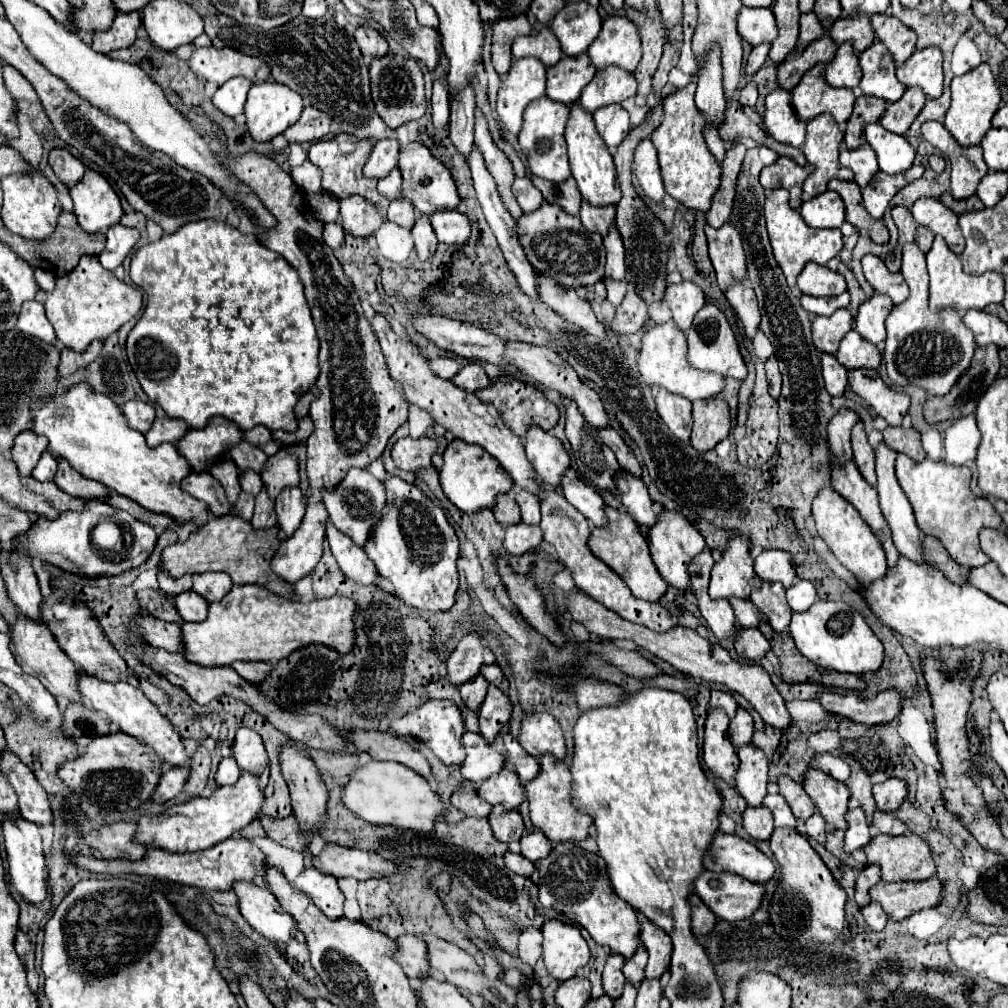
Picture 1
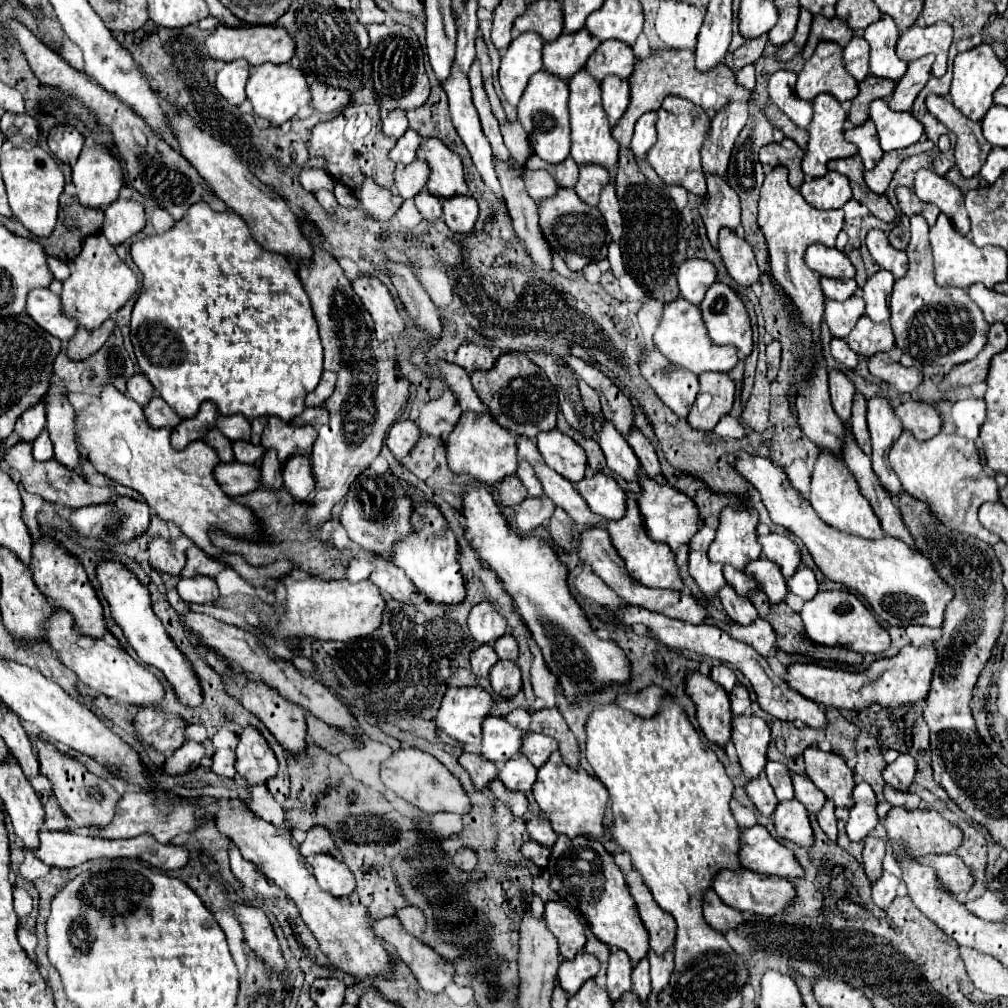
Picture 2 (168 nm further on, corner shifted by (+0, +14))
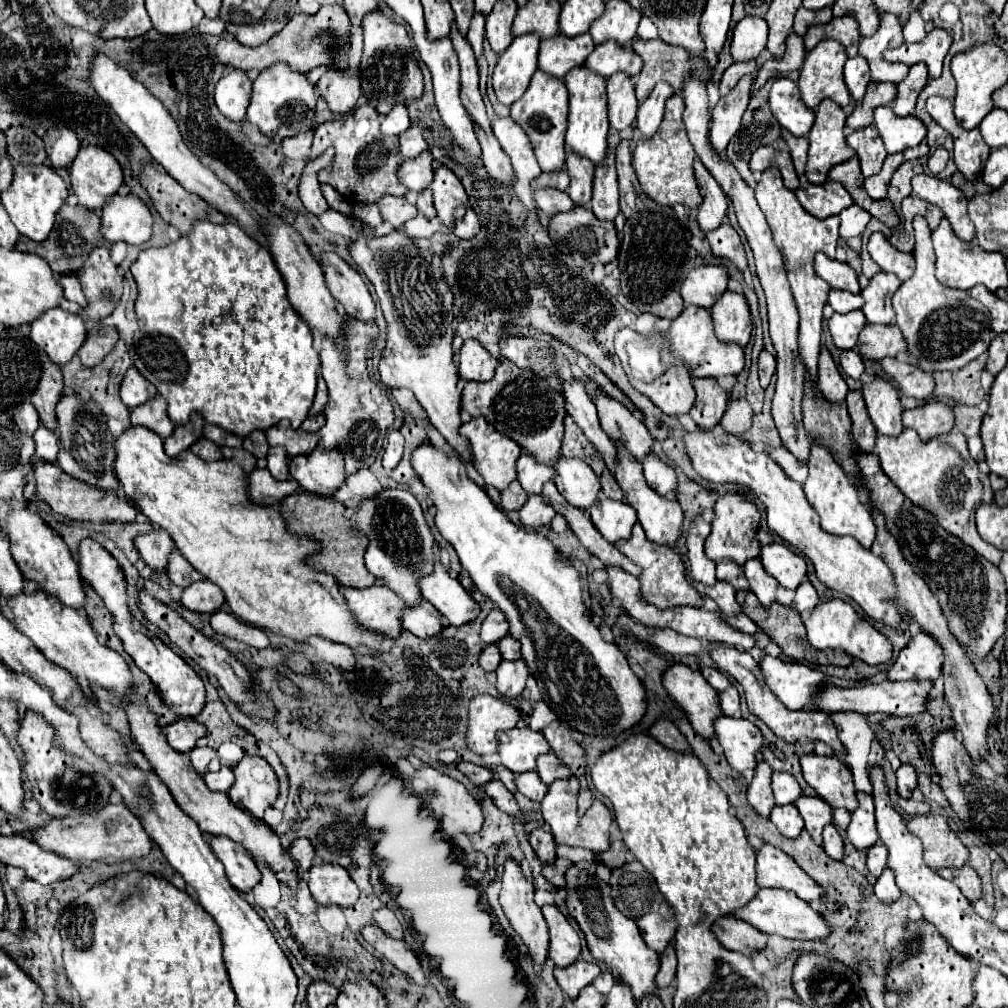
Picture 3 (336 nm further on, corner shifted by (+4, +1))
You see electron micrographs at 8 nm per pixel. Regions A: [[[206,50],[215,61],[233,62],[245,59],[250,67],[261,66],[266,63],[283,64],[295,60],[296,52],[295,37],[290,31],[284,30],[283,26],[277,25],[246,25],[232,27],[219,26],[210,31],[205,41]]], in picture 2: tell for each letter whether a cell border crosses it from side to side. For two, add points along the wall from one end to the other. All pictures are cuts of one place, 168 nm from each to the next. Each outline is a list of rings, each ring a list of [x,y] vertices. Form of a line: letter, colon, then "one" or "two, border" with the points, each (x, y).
A: one

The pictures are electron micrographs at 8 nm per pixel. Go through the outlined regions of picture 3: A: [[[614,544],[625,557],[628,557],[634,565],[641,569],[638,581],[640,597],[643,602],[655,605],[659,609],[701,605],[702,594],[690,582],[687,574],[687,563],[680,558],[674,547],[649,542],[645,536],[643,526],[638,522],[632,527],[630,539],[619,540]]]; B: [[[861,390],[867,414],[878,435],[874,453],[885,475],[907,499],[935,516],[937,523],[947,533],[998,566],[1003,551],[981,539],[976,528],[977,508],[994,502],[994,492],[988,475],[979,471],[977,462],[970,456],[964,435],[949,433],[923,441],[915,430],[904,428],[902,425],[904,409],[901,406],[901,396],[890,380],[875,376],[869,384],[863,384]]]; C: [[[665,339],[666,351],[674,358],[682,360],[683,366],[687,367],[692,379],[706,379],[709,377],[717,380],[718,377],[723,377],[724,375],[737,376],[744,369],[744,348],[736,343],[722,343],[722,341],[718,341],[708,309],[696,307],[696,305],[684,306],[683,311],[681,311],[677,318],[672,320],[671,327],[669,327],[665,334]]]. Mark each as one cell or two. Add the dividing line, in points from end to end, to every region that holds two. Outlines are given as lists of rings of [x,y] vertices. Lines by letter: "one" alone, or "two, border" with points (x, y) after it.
A: one
B: two, border (904, 428), (898, 435), (878, 436)
C: one

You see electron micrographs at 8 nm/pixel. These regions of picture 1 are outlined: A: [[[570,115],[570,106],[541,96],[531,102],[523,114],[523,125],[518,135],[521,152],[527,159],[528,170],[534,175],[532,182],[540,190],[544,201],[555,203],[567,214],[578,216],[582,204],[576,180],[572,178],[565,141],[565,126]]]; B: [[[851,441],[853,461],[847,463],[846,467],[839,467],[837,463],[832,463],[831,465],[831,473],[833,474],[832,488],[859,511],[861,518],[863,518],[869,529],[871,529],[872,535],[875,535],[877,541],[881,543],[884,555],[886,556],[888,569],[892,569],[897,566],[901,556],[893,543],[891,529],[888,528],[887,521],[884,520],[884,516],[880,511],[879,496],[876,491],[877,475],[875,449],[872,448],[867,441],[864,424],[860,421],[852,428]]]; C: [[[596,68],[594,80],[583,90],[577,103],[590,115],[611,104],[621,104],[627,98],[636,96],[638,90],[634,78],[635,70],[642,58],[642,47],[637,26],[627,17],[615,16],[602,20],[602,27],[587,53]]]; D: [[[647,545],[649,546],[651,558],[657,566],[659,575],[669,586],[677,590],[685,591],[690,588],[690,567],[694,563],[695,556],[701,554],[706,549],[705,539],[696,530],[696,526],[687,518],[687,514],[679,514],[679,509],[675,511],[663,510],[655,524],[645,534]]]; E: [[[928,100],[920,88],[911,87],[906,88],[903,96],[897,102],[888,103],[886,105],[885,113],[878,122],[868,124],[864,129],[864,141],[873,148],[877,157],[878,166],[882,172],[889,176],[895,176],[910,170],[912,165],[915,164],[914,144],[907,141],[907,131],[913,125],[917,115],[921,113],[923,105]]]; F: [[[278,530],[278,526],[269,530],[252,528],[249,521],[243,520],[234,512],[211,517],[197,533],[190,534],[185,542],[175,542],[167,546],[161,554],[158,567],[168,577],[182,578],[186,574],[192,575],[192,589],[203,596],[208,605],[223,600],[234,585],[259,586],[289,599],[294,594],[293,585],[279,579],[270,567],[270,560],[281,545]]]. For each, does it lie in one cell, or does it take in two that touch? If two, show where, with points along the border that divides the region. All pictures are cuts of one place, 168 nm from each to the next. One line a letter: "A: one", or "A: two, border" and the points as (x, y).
A: two, border (534, 177), (542, 177), (555, 182), (562, 181), (569, 176), (571, 177)
B: two, border (853, 461), (853, 465), (860, 475), (871, 486), (875, 487)
C: two, border (596, 72), (603, 71), (609, 66), (618, 66), (633, 74)
D: one
E: two, border (877, 123), (889, 131), (905, 136)
F: two, border (192, 575), (208, 570), (224, 571), (234, 584)

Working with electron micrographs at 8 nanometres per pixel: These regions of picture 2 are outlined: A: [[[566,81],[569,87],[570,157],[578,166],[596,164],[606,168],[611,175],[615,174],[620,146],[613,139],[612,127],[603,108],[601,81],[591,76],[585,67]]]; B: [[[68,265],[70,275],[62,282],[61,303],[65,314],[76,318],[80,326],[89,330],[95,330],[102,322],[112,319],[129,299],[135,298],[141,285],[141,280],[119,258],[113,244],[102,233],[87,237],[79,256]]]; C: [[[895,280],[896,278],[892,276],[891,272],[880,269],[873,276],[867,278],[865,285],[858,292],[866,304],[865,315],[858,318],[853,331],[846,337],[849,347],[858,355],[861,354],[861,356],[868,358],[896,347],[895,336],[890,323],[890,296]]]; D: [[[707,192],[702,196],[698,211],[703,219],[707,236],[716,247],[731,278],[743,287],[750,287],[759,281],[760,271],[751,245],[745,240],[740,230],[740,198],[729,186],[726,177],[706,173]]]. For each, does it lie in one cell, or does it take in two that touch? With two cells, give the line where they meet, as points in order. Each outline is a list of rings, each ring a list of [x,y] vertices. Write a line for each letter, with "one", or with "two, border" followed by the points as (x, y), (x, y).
A: one
B: one
C: two, border (865, 315), (868, 315), (877, 322), (889, 321)
D: two, border (738, 231), (724, 225), (718, 231), (716, 247)

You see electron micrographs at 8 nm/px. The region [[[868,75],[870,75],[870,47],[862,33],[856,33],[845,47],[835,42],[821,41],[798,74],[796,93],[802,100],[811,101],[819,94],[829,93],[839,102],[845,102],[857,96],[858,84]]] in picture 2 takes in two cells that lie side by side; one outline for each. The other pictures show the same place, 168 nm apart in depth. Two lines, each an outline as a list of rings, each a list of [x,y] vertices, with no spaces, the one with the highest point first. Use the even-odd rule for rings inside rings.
[[[856,33],[843,50],[844,68],[856,82],[870,75],[870,47],[862,33]]]
[[[821,41],[815,53],[806,60],[796,80],[796,93],[802,100],[814,101],[819,94],[829,93],[839,102],[853,100],[858,84],[844,68],[844,46]]]

